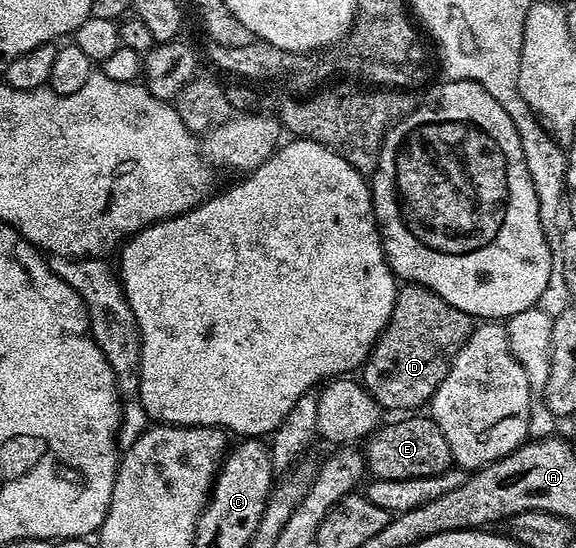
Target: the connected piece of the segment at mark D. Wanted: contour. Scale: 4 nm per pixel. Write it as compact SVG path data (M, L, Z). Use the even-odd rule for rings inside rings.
M405 284L398 289L395 308L389 317L385 331L377 337L373 351L364 366L360 367L359 378L371 397L377 401L378 407L397 412L413 412L416 406L430 401L439 384L447 376L455 356L461 350L463 343L473 335L475 329L474 319L464 314L459 308L447 304L443 296L431 292L425 286Z

